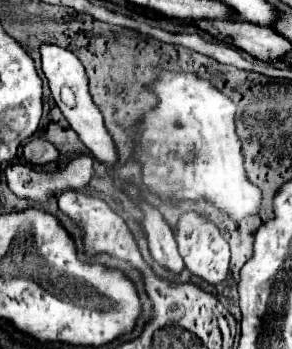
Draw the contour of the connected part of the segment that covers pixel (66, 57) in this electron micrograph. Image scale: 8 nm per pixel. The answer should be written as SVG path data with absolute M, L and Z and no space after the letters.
M41 44L39 48L41 54L41 64L43 64L43 74L49 80L49 88L51 94L57 102L57 106L61 108L61 112L65 114L67 122L71 124L71 128L79 134L81 142L91 150L91 154L107 164L113 164L117 160L117 152L115 152L115 144L109 136L109 132L103 126L103 116L97 110L97 106L93 104L91 96L89 96L89 88L87 88L87 76L85 76L85 68L79 62L79 58L55 44Z

